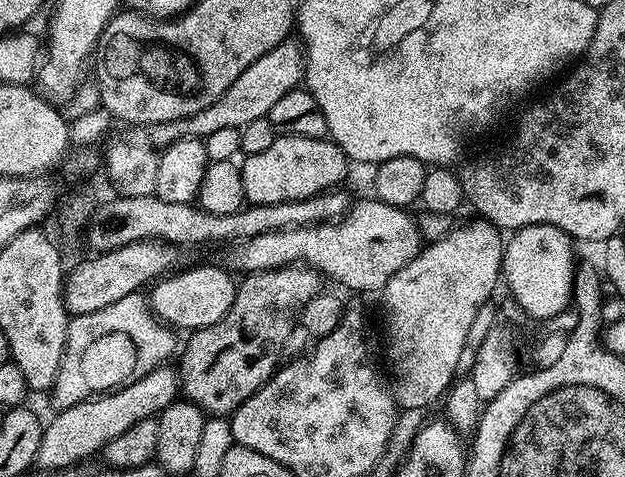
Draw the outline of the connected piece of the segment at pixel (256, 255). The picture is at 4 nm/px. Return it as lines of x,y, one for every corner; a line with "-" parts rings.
370,199
371,201
363,201
352,204
351,210
347,212
347,216
342,217
340,221
333,221
329,225
310,225
309,227
297,227
296,229
286,229
285,231
269,231
269,235
257,235
248,241
240,241
234,246
235,249
227,257
225,262
226,268
231,271
240,269
240,274
246,275
248,273
256,273
257,271
265,271
266,269
280,269
286,265
310,265
312,269
319,270
324,278
336,281
339,285
344,285
347,289
352,289
355,293
375,293
378,294
388,283
389,279
393,279
393,275
397,275
397,271
405,268
415,257
418,257
421,252
421,238
419,235
419,223
413,216
410,217
410,212
407,209
398,209
389,203
380,201
378,199

